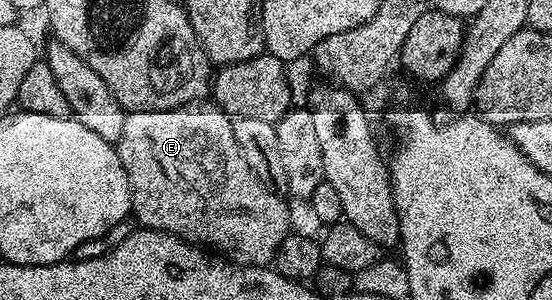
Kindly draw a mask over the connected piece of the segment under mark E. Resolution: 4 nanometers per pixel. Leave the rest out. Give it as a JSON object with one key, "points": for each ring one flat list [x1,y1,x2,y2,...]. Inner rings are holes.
{"points":[[190,105,172,111,131,111,127,114,124,121,124,133,120,133,116,150,120,161,124,165,124,173,128,177,133,218,143,228,151,231,164,231,167,235,175,235,177,239,187,243,201,245,206,249,213,249,236,263,243,265,273,264,275,253,277,253,280,245,292,231,292,227,290,227,290,211,286,208,285,203,287,200,283,196,269,191,256,177,256,173,252,173,248,161,244,161,244,153,240,153,240,145,236,145,236,133,234,132,231,116,227,115,225,111,221,111,216,105,209,105,210,107,202,106,206,105]]}

